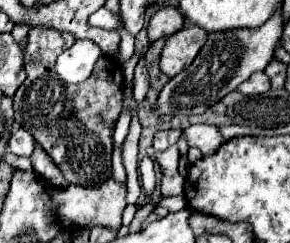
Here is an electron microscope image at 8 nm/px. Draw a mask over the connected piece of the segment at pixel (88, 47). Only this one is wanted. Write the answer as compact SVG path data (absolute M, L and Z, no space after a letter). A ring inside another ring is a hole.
M76 40L56 60L56 74L68 84L80 84L90 78L96 60L104 52L90 40Z

